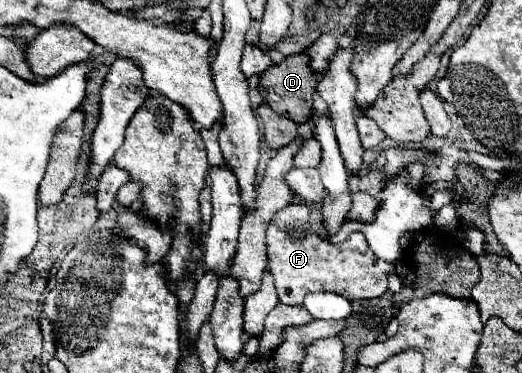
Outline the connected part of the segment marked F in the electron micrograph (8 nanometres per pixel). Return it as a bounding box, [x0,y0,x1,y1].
[267,203,393,305]

